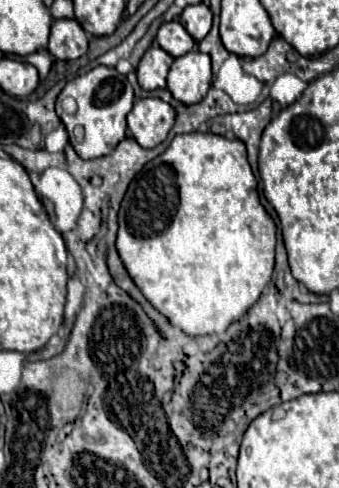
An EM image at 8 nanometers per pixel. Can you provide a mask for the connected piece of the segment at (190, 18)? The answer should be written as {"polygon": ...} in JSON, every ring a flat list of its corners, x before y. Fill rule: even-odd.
{"polygon":[[197,3,197,5,189,5,179,21,181,25,187,29,187,33,195,39,195,41,201,41,209,29,211,29,211,19,213,19,213,13,211,9,205,5,205,3]]}

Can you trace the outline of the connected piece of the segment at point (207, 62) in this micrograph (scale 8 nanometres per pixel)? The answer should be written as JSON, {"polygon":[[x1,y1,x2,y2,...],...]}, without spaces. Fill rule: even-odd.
{"polygon":[[191,51,173,61,167,77,167,89,171,95,185,103,199,103,211,87,211,57,201,51]]}

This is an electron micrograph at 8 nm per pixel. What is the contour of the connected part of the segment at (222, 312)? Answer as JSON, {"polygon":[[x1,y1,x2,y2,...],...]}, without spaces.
{"polygon":[[181,133,175,135,169,149,149,161,133,179,129,185,125,199,119,209,119,233,117,233,117,251,131,275,131,279,137,283,137,287,143,291,143,295,151,301,151,305,161,311,175,327,183,329,187,335,213,335,225,331,233,321,237,321,253,303,257,303,263,287,271,281,273,263,275,263,275,233,277,225,267,213,267,209,261,205,259,191,257,191,257,179,251,171,251,165,247,161,247,149,243,141,219,137,215,133]]}

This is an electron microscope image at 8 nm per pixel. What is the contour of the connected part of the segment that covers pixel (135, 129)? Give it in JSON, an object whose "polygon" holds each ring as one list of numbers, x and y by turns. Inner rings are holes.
{"polygon":[[159,97,139,99,127,115,127,126,131,136,141,147,157,147,167,139,175,123,175,111,169,103]]}

